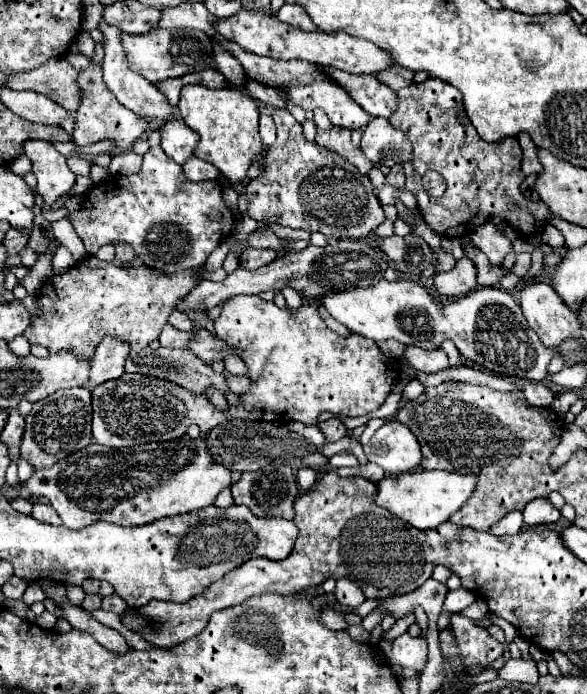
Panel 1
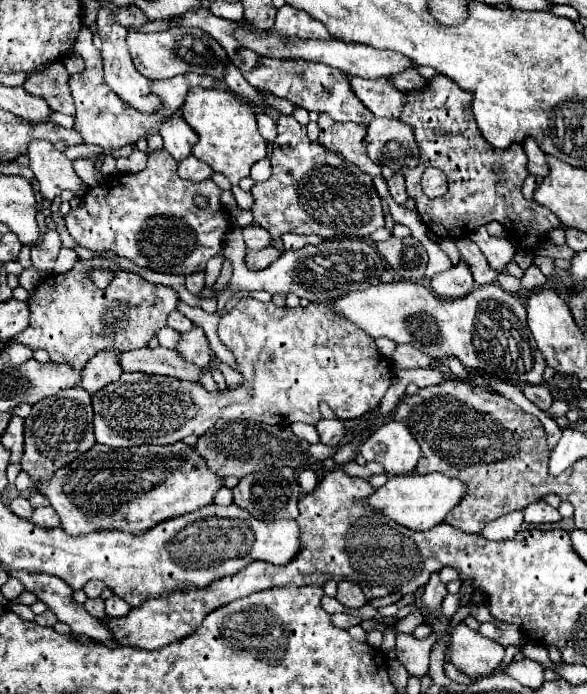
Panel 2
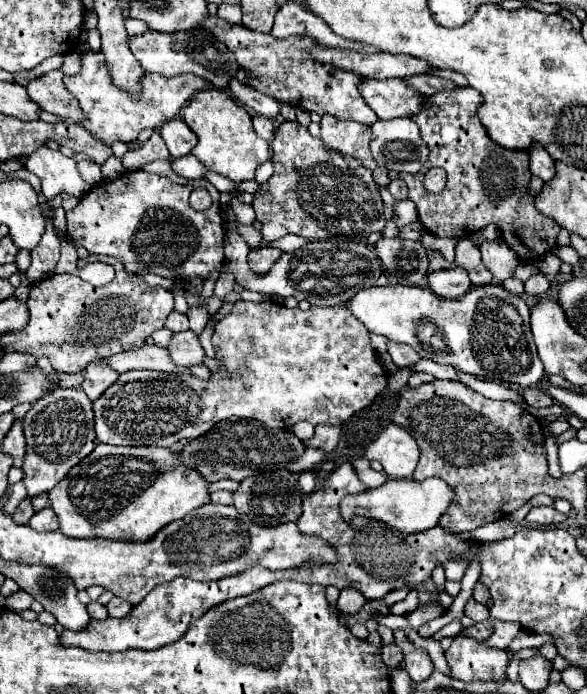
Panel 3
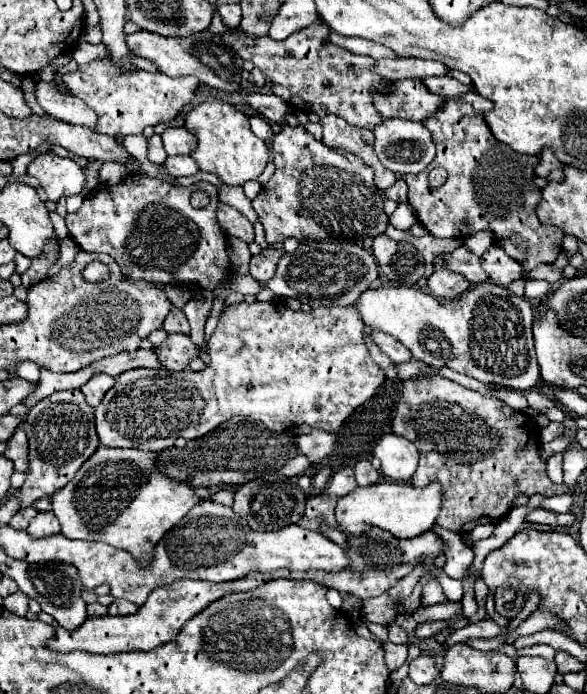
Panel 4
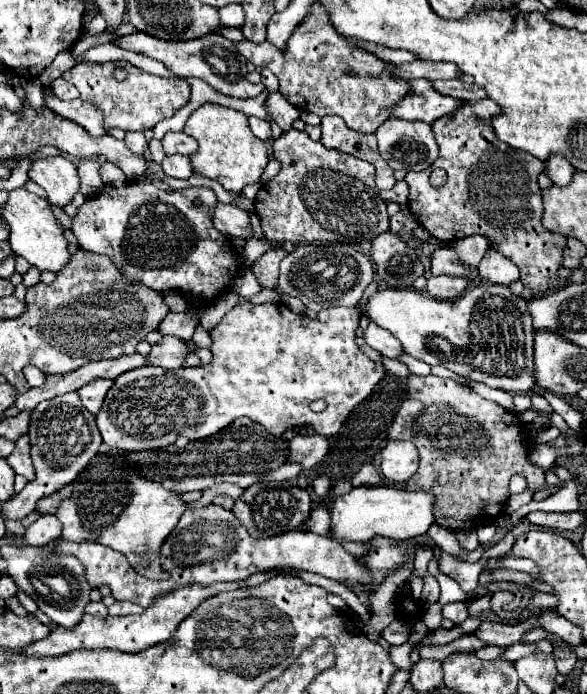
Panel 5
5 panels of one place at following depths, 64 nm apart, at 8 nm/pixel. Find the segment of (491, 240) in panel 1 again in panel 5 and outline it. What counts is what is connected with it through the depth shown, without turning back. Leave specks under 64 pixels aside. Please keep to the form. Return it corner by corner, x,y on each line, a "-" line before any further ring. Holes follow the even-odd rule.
492,248
484,254
478,270
484,280
488,280
492,284
502,284
502,286
510,286
512,282
516,282
520,278
518,266

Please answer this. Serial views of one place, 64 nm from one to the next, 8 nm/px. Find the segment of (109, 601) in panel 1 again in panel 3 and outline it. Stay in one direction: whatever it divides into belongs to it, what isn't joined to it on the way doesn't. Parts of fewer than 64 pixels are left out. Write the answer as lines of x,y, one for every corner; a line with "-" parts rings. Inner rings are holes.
112,598
110,602
108,602
108,614
112,616
112,618
124,618
124,614
128,614
130,610
132,610
132,604
130,602
124,602
122,598

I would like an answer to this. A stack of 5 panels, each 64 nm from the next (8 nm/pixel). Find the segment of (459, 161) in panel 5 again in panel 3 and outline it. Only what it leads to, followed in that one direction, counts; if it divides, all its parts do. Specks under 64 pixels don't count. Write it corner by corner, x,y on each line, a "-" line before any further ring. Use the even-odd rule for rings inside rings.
472,88
442,90
440,94
426,96
424,108
410,116
418,124
420,136
424,138
430,156
420,172
400,174
408,186
408,198
416,204
418,218
424,228
434,236
450,236
460,240
472,236
488,224
496,224
506,244
522,260
548,254
556,246
560,226
552,222
552,218
538,214
534,198
526,192
532,176
528,170
528,152
506,150
490,142
484,126
476,116
476,106
480,102
480,94
-
434,166
440,166
448,172
446,188
440,194
428,194
422,186
424,174

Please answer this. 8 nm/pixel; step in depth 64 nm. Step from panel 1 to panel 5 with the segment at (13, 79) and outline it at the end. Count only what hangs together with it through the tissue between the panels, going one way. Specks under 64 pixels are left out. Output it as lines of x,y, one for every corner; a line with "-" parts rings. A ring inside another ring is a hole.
44,90
44,104
54,114
60,114
62,118
68,118
68,120
80,124
92,136
102,136
104,134
104,128
102,128
102,112
96,106
92,106
90,102
84,102
80,98
64,102
64,100
58,100
54,94
50,94
48,90

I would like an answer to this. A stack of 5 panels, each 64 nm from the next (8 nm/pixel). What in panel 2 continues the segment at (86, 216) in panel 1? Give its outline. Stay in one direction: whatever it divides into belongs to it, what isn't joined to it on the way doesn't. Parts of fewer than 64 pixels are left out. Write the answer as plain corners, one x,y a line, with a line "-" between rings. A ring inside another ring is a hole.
154,150
148,154
148,166
136,174
116,174
90,188
78,208
72,208
64,218
70,236
84,248
102,252
112,250
118,256
132,260
134,264
168,274
192,274
204,270
204,262
222,250
222,238
228,232
230,214
220,202
220,188
212,180
190,182
176,174
176,162
164,152
-
202,194
208,200
206,208
194,204
194,196

